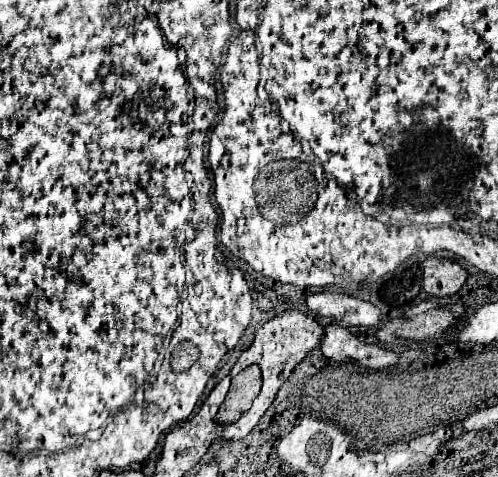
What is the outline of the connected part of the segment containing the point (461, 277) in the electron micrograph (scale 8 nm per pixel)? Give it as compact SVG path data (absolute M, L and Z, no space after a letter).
M427 258L423 262L423 290L433 296L451 296L465 284L467 270L447 258Z

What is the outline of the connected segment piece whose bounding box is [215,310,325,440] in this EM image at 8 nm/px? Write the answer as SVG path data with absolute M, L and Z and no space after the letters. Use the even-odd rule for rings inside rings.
M285 310L285 312L277 314L275 318L271 318L269 322L265 322L265 324L257 330L253 344L251 344L245 352L241 352L239 360L235 362L235 366L233 366L233 370L231 370L231 374L229 374L229 378L231 378L233 374L239 374L245 366L259 364L259 366L261 366L261 372L263 372L263 388L261 388L259 396L253 400L251 408L249 408L247 412L243 412L237 422L225 426L225 428L221 430L221 434L215 434L215 438L225 436L227 440L237 440L237 438L247 436L247 434L253 430L253 426L259 422L259 418L265 414L265 410L271 406L271 402L273 402L273 398L275 398L275 394L277 394L277 390L279 390L279 386L289 378L291 370L293 370L313 348L319 346L321 336L325 336L325 330L323 330L323 326L317 322L317 318L307 316L307 314L299 312L299 310Z

